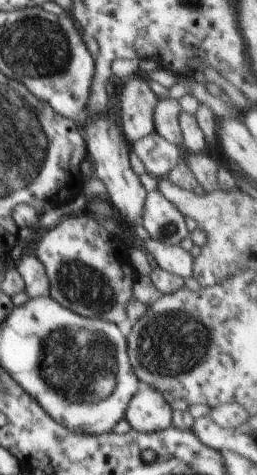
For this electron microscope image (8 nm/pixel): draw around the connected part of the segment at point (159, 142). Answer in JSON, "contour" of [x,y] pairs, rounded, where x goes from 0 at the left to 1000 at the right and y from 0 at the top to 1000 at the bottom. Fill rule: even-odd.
{"contour":[[[603,274],[518,299],[510,314],[556,339],[572,364],[607,377],[650,373],[696,337],[716,331],[708,314],[658,301]]]}

